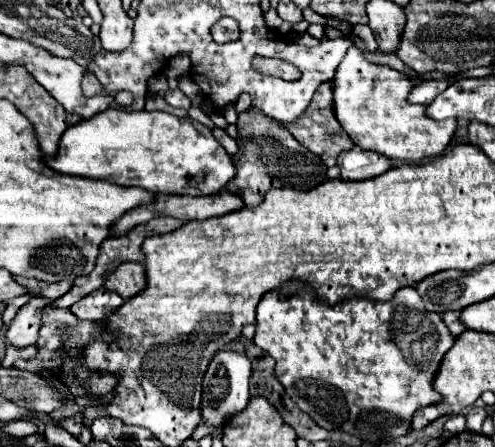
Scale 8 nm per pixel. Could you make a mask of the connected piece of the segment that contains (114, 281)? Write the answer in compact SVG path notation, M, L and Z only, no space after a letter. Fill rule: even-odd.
M140 262L120 264L120 268L116 268L116 272L108 276L108 280L104 280L104 288L118 292L124 300L138 294L144 286L146 286L146 276L144 276L144 266Z

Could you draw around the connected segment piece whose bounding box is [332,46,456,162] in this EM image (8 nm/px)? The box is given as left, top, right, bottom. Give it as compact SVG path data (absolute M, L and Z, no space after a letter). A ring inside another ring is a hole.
M356 46L348 48L340 68L334 74L332 88L334 116L352 142L364 150L380 152L390 160L420 162L424 158L438 156L448 146L456 130L456 120L436 122L426 116L426 106L406 102L406 96L412 90L408 76L390 66L366 60L362 50Z

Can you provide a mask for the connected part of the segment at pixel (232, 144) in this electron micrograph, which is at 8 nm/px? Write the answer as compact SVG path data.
M214 128L214 130L212 130L212 136L214 136L222 146L224 146L224 150L226 150L228 154L236 154L236 150L238 150L236 140L230 138L222 128Z

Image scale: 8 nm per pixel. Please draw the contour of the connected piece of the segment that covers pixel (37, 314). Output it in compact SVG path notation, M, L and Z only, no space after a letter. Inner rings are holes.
M34 296L28 304L24 304L16 318L12 320L6 338L14 344L14 346L30 346L36 344L38 340L38 330L40 330L40 318L42 318L42 310L50 304L50 300Z

